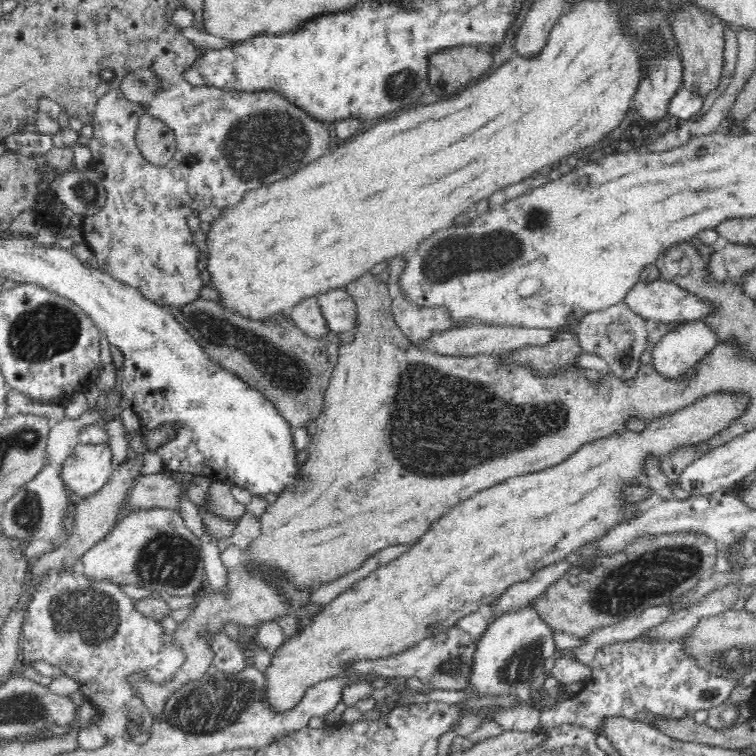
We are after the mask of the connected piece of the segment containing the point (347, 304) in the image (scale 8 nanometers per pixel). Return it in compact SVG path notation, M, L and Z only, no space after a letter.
M345 287L328 289L317 296L317 301L328 331L351 330L355 306Z

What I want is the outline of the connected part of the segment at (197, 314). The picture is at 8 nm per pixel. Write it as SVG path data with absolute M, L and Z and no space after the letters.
M204 296L181 305L164 303L162 307L200 345L211 363L232 372L264 394L293 427L306 425L310 418L317 418L320 414L323 394L337 361L337 345L334 342L324 343L321 338L308 336L298 327L290 313L266 321L252 322L228 314L216 306L214 301L204 299Z

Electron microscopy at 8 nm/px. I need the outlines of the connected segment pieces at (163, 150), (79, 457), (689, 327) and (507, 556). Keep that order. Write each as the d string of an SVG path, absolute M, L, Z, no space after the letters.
M144 116L144 120L140 120L137 142L145 159L152 164L166 165L173 160L176 152L172 132L150 116Z
M80 444L59 464L59 479L74 499L85 499L106 484L114 467L110 447Z
M689 322L680 326L668 334L662 335L653 345L651 358L656 372L664 379L672 383L690 382L699 372L700 364L715 351L719 344L715 334L700 322Z
M720 389L705 394L686 408L653 416L638 432L628 430L596 438L582 444L570 458L552 468L528 476L516 476L478 492L464 504L458 504L432 523L428 532L409 551L378 567L358 580L358 584L354 583L352 588L340 593L321 609L310 627L285 642L266 670L271 680L269 693L272 703L279 708L295 705L312 684L344 672L341 664L346 660L374 660L408 651L421 640L456 626L460 618L477 611L482 604L494 604L515 584L526 582L544 568L576 558L586 548L599 544L620 524L630 523L642 516L646 506L656 500L653 492L650 492L653 499L648 496L632 500L630 496L632 490L646 487L648 462L660 464L682 450L693 450L696 456L707 454L712 449L712 440L720 438L734 424L738 424L748 415L752 404L752 395L746 391Z

